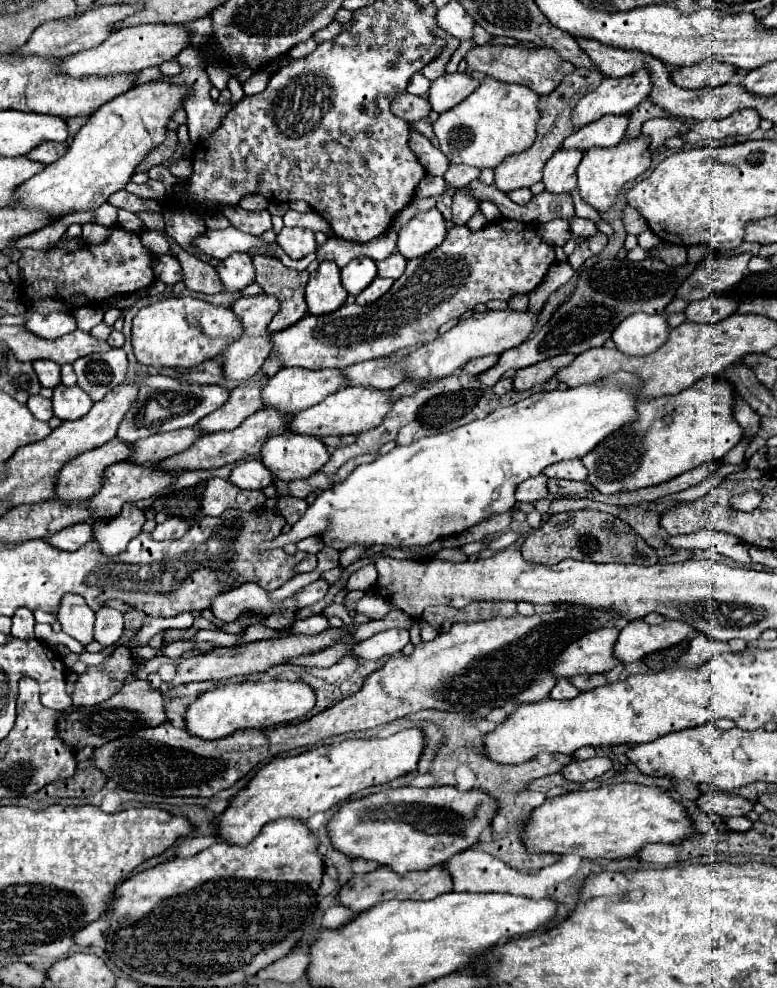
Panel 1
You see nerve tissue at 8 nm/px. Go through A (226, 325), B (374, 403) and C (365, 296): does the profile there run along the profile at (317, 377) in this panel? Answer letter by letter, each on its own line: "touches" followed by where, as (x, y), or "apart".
A: apart
B: touches (320, 401)
C: apart

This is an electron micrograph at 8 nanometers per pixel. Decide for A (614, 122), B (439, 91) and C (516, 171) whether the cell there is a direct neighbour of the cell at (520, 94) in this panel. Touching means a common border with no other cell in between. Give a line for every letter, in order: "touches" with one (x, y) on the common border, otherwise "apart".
A: apart
B: touches (463, 99)
C: touches (534, 139)

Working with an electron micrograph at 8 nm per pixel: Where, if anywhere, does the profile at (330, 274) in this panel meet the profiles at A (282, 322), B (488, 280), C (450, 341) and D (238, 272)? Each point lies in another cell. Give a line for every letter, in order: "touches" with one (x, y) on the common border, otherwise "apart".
A: touches (304, 293)
B: touches (326, 313)
C: apart
D: apart

